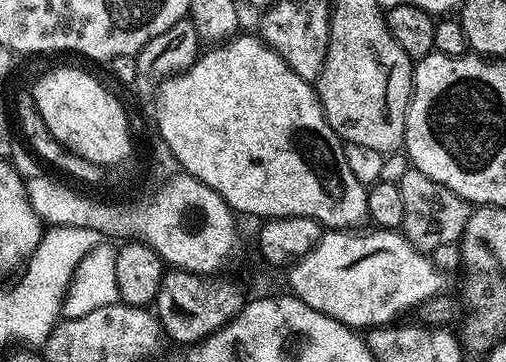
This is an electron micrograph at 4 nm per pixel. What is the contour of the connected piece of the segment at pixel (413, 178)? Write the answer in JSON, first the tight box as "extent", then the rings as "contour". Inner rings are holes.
{"extent":[397,169,472,253],"contour":[[[407,169],[402,179],[397,180],[400,197],[404,197],[404,221],[400,228],[401,234],[413,247],[423,253],[429,253],[440,245],[448,245],[461,240],[464,229],[468,225],[472,207],[461,199],[452,189],[440,185],[440,181],[432,181],[424,173]]]}

